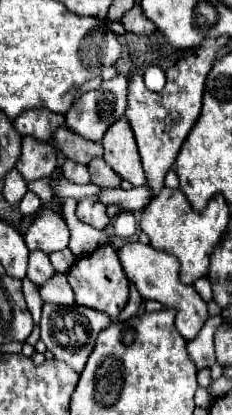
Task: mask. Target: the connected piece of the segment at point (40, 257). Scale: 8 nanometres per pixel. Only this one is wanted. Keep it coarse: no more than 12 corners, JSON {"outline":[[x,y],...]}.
{"outline":[[30,252],[28,278],[42,286],[54,276],[46,254]]}

